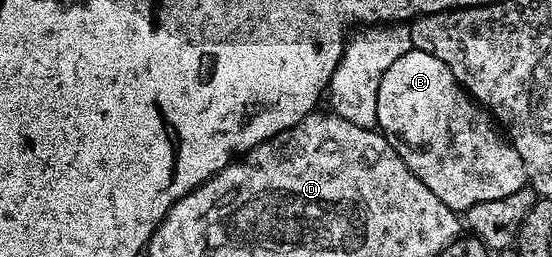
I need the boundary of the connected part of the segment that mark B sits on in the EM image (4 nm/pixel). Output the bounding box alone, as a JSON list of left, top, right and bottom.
[375,48,529,210]

